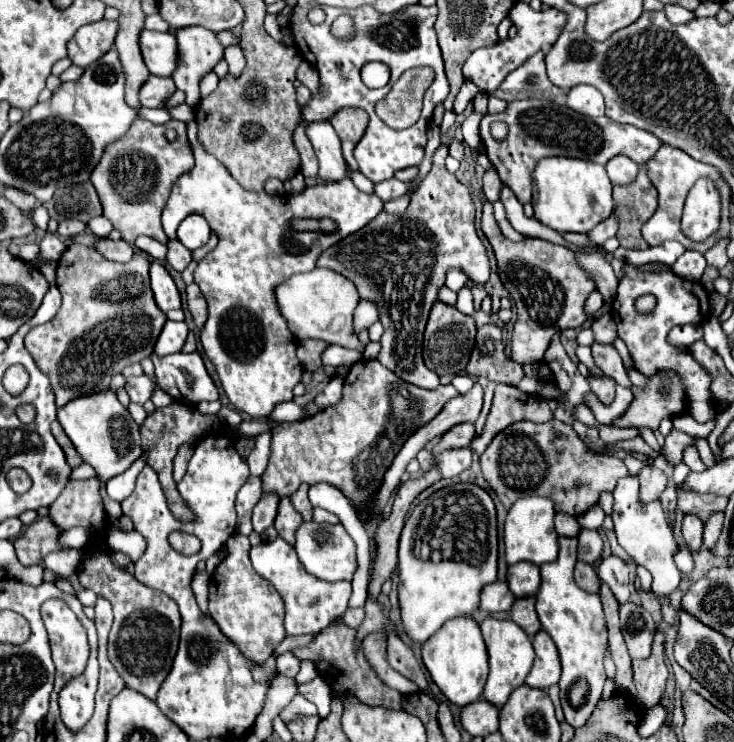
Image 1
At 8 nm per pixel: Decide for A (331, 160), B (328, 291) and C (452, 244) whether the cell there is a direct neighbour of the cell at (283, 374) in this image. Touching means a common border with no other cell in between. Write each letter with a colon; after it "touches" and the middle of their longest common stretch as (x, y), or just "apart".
A: touches (334, 181)
B: touches (278, 304)
C: touches (346, 236)

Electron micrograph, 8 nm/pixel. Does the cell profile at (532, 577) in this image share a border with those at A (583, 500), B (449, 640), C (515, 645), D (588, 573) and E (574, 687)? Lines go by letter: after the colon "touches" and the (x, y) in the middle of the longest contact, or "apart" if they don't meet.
A: apart
B: apart
C: apart
D: apart
E: touches (540, 582)

